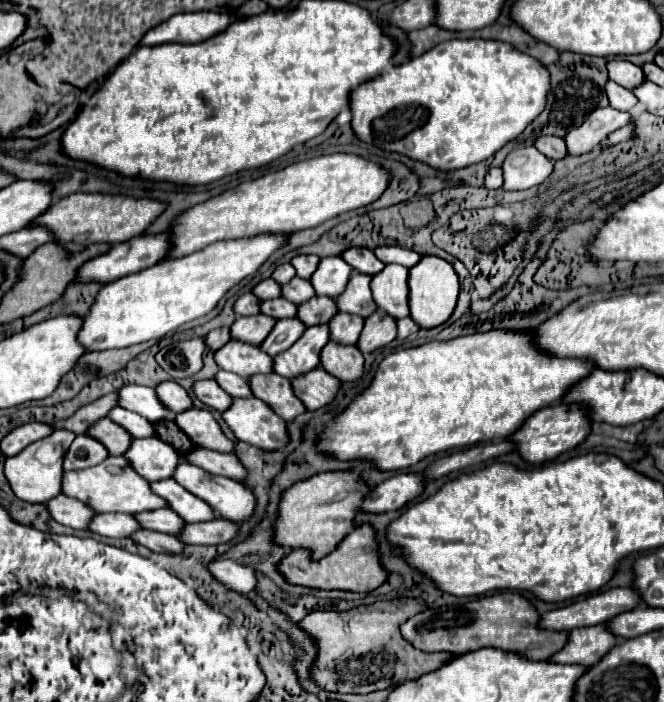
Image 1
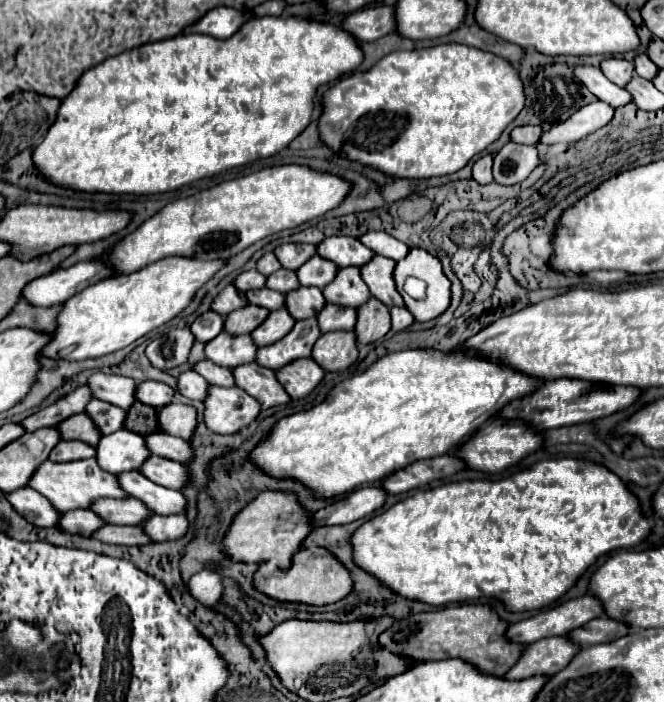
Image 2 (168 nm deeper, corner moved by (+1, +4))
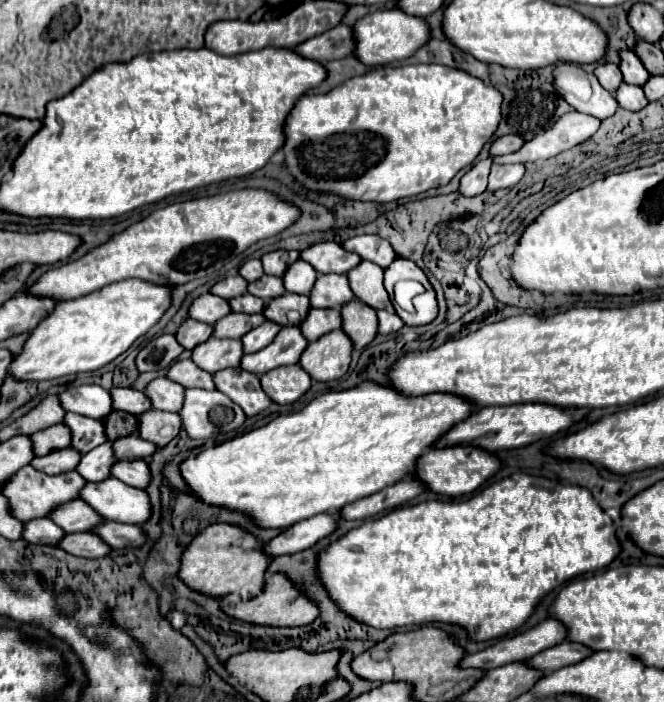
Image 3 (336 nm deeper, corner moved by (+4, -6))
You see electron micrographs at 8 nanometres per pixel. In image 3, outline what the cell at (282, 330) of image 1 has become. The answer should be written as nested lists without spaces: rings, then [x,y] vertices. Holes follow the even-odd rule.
[[[264,321],[260,327],[248,331],[248,335],[242,337],[242,343],[244,343],[244,353],[256,353],[260,349],[264,349],[266,345],[272,343],[272,339],[276,337],[276,333],[280,331],[282,327],[276,325],[276,323],[270,323],[270,321]]]

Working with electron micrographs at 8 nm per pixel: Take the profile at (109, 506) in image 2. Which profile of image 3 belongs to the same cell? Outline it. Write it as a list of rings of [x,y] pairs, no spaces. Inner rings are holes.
[[[74,499],[72,503],[66,503],[64,507],[56,507],[56,511],[52,511],[50,519],[54,519],[54,523],[60,529],[64,529],[64,533],[92,531],[92,527],[96,527],[98,523],[104,521],[94,509],[90,509],[80,499]]]

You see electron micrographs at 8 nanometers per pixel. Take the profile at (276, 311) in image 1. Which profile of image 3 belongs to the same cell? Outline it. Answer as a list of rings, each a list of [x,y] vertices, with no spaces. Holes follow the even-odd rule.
[[[244,293],[236,299],[228,299],[228,305],[232,305],[234,313],[256,314],[264,311],[264,301],[260,297],[250,295],[250,293]]]

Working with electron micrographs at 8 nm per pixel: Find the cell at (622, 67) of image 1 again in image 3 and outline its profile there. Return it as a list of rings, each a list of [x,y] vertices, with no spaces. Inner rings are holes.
[[[614,63],[598,65],[596,71],[594,71],[594,75],[600,79],[600,85],[602,85],[604,89],[608,89],[610,93],[614,93],[616,87],[620,87],[620,83],[622,83],[620,69],[618,69],[618,65],[614,65]]]

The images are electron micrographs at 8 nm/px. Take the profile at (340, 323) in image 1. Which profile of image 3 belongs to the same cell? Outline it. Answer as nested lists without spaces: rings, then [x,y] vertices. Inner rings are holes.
[[[310,309],[304,323],[300,325],[300,331],[308,341],[316,341],[322,335],[340,327],[342,327],[342,319],[338,309]]]

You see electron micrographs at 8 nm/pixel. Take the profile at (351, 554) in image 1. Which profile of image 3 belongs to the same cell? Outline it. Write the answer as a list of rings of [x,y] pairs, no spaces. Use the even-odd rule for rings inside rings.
[[[280,573],[276,575],[266,575],[266,583],[260,595],[256,595],[250,601],[242,601],[238,605],[232,605],[226,601],[222,601],[222,611],[226,611],[226,615],[234,617],[234,619],[242,619],[246,623],[256,623],[256,625],[268,625],[268,627],[300,627],[300,625],[308,625],[316,619],[318,615],[318,607],[308,601],[304,595],[300,595],[294,585]]]

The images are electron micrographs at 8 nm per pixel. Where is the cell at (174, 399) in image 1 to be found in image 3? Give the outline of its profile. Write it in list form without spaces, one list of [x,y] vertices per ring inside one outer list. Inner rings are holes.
[[[114,387],[114,389],[110,389],[110,395],[112,395],[112,407],[114,409],[128,411],[132,415],[140,415],[140,413],[144,413],[152,407],[148,397],[142,391],[136,391],[136,389]]]

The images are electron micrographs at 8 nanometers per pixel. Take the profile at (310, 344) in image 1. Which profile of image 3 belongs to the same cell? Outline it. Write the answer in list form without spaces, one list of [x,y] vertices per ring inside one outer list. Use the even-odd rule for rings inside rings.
[[[288,325],[278,331],[276,339],[268,347],[264,347],[264,351],[244,355],[240,361],[240,367],[254,375],[262,375],[262,373],[282,367],[282,365],[294,365],[294,363],[298,363],[306,345],[308,345],[308,341],[304,339],[302,331],[294,325]]]

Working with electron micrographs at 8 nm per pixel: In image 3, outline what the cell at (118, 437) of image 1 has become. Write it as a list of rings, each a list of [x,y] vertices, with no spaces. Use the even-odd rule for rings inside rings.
[[[60,423],[38,431],[36,435],[30,435],[30,439],[34,445],[34,455],[48,455],[50,451],[70,447],[70,429],[64,423]]]

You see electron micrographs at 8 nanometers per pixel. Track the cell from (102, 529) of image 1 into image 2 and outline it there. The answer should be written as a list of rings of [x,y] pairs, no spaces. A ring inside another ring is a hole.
[[[91,509],[67,511],[59,521],[59,527],[63,527],[63,531],[79,533],[79,535],[85,535],[85,537],[93,535],[95,529],[99,529],[103,525],[105,525],[105,521],[97,513],[91,513]]]

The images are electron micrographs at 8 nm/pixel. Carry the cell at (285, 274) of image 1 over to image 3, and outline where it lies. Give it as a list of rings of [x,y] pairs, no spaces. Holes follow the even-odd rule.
[[[248,259],[248,261],[238,269],[238,273],[240,273],[246,281],[254,281],[254,279],[260,279],[260,277],[264,275],[260,259]]]

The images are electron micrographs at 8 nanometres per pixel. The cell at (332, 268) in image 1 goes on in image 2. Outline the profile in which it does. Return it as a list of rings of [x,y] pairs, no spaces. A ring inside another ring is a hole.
[[[315,255],[303,267],[297,269],[297,277],[303,287],[325,289],[325,285],[329,285],[335,279],[337,271],[339,271],[339,267],[333,261],[327,261],[323,257]]]

